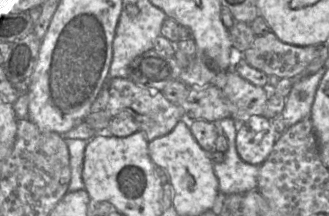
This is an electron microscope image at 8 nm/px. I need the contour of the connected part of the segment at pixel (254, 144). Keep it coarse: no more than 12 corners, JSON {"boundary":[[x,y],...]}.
{"boundary":[[252,116],[238,124],[237,153],[260,166],[277,137],[271,120]]}

